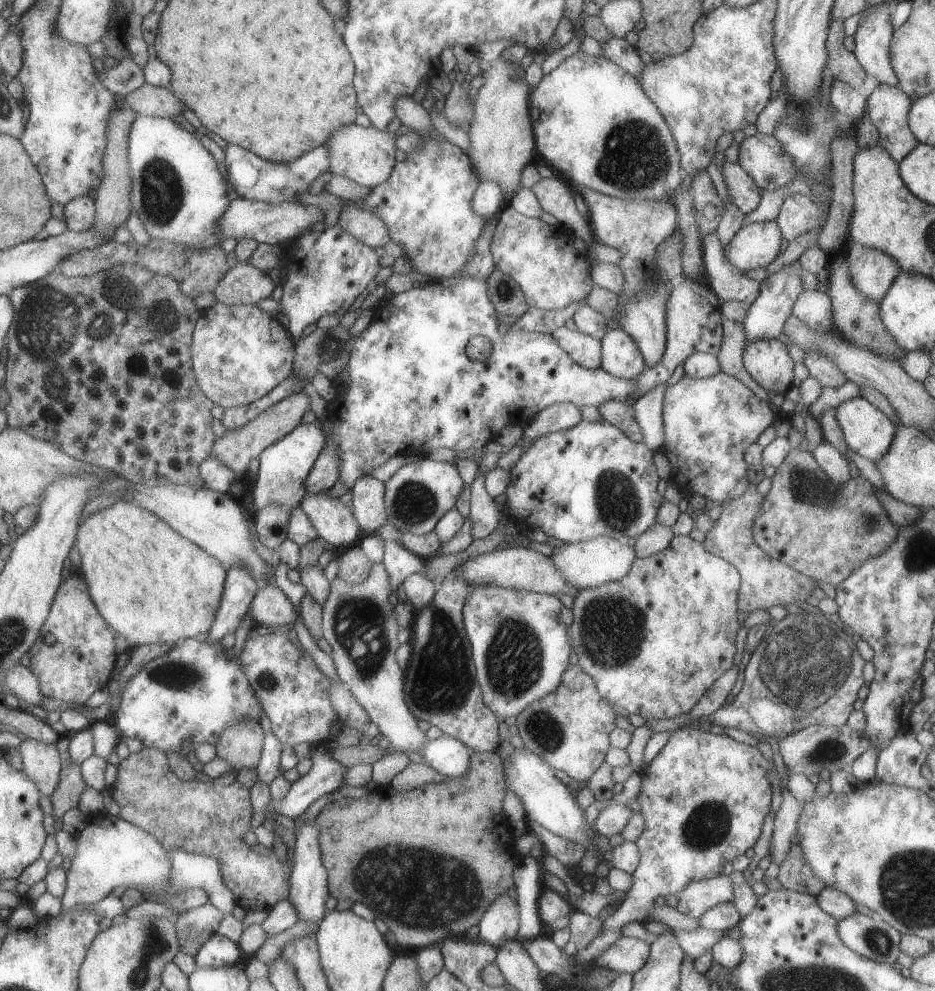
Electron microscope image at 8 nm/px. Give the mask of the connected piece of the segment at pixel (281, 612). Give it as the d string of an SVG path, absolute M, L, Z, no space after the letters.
M275 584L257 589L248 612L255 625L266 627L293 627L299 618L293 604Z

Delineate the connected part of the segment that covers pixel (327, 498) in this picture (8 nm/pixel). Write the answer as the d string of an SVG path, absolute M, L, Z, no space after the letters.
M328 491L306 492L299 508L307 515L319 537L332 549L349 548L359 540L359 526L352 509L332 497Z

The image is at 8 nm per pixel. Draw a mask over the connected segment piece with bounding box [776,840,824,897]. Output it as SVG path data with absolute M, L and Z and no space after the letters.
M796 840L789 847L787 858L779 864L776 878L783 889L810 894L814 897L824 888L823 882L813 876L811 868L803 860L801 848Z

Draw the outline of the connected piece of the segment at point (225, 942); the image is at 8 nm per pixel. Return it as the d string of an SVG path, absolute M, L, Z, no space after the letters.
M216 932L204 942L194 955L195 968L231 966L239 960L241 950L235 942Z

